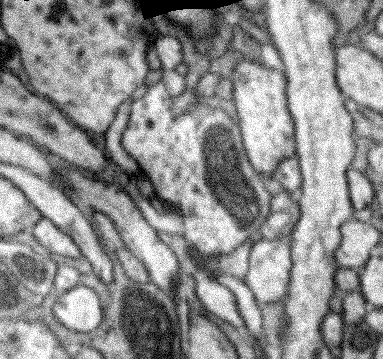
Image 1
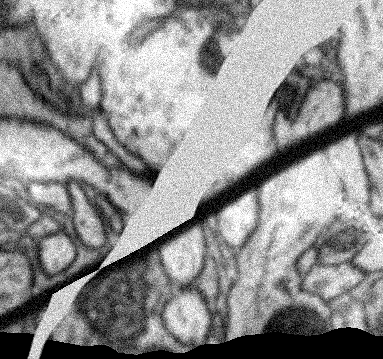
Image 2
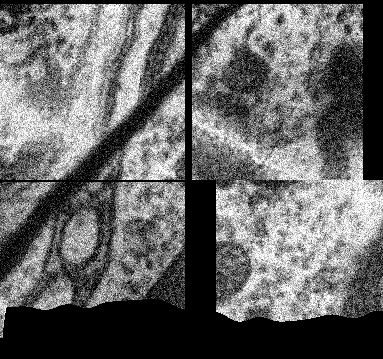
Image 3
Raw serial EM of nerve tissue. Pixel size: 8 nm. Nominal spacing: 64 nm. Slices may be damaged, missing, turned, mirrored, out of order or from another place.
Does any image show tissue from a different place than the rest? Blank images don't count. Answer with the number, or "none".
3

